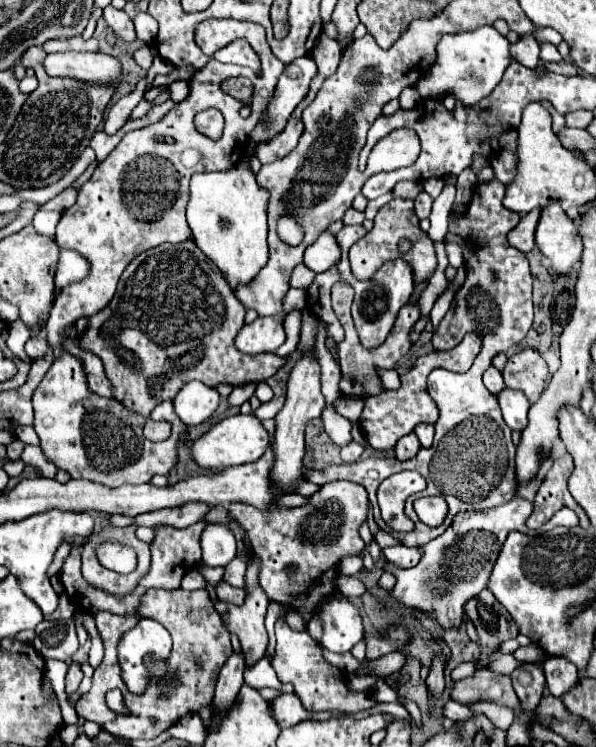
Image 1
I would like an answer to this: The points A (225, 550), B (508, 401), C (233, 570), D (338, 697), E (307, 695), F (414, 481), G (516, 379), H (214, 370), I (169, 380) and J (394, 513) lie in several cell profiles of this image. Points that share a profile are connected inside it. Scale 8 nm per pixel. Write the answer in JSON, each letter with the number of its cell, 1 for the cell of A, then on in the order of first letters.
{"A":1,"B":2,"C":3,"D":4,"E":4,"F":5,"G":6,"H":7,"I":7,"J":5}

